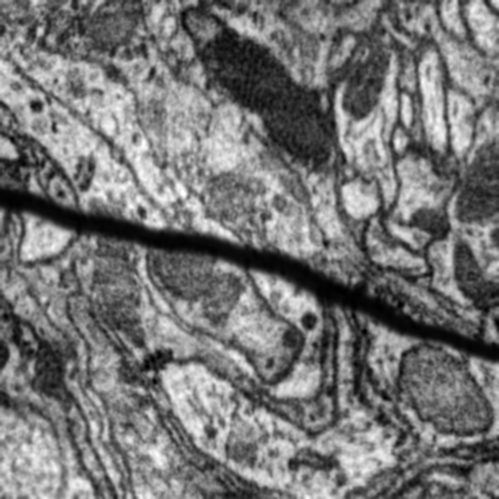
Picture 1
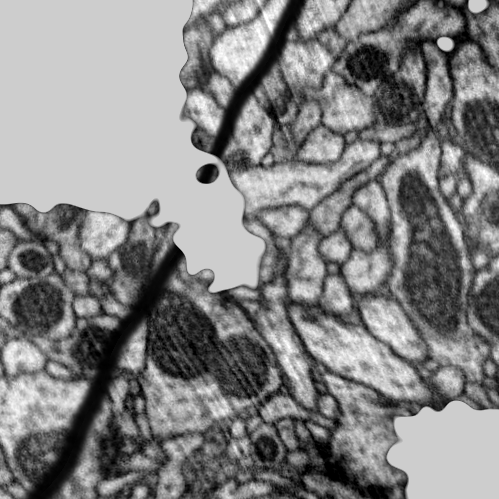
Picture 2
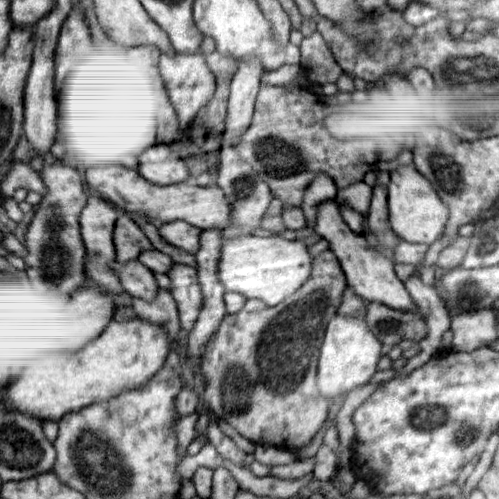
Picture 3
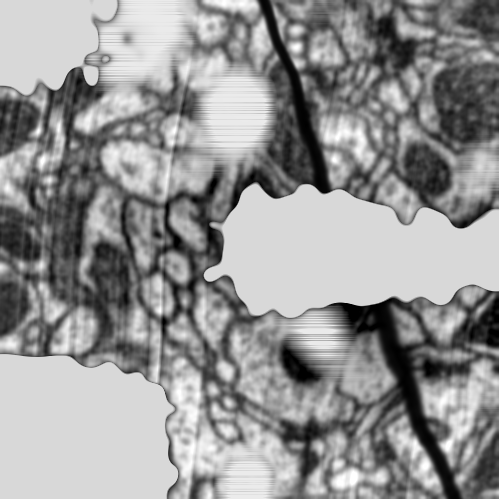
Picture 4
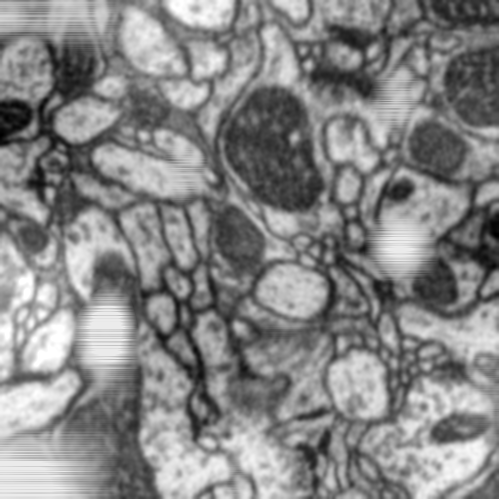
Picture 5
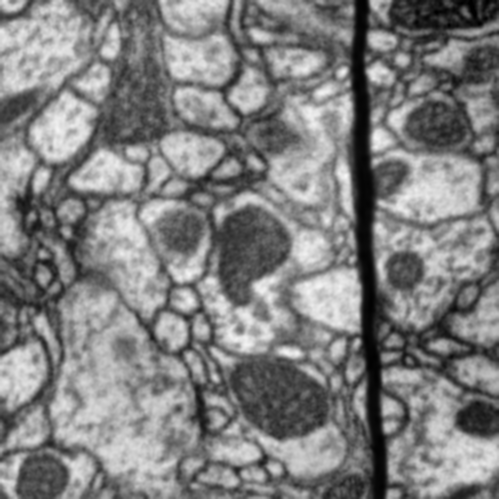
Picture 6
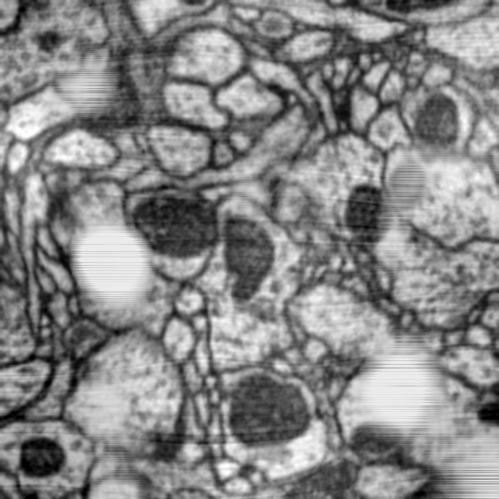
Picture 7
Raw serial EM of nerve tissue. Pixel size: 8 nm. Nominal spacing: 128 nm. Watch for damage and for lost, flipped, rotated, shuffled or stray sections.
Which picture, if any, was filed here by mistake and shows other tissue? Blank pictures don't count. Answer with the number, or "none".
1

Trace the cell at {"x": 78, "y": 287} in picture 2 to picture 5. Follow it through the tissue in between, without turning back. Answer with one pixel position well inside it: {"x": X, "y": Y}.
{"x": 468, "y": 236}

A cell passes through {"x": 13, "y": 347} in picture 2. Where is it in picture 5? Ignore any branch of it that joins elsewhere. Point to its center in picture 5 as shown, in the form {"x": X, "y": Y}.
{"x": 449, "y": 279}

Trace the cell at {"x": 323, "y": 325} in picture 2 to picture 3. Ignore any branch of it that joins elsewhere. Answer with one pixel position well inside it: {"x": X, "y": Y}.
{"x": 128, "y": 352}

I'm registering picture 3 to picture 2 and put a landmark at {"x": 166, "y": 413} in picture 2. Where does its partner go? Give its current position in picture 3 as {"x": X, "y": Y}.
{"x": 302, "y": 437}

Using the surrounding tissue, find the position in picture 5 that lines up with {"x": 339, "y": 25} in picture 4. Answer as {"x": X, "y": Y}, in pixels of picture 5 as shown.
{"x": 345, "y": 29}

